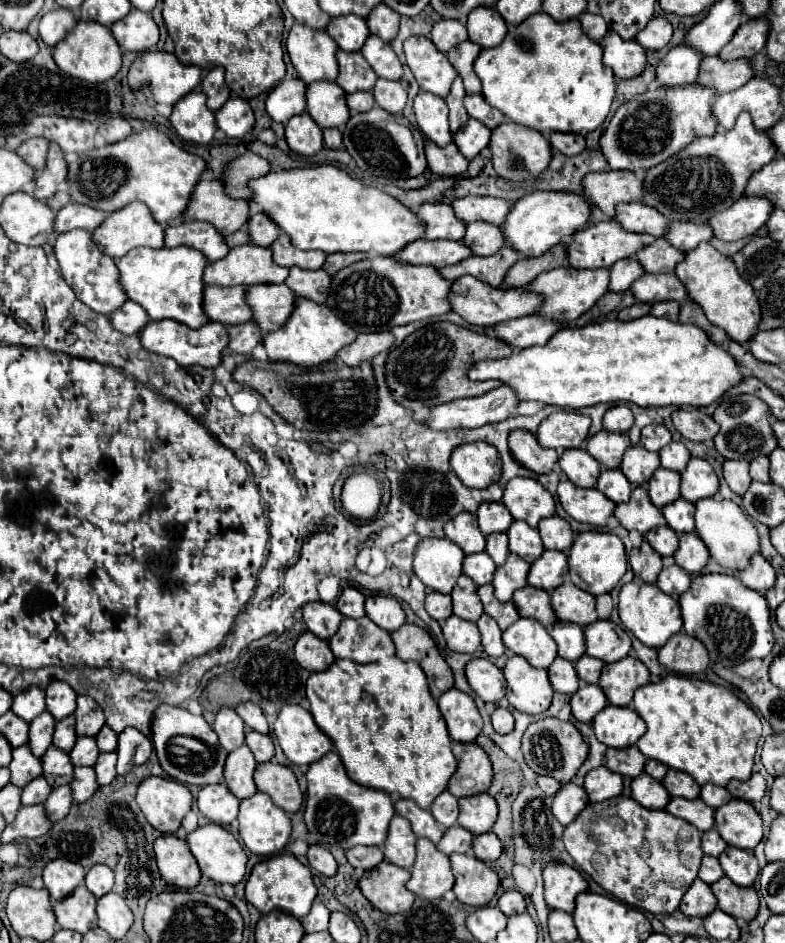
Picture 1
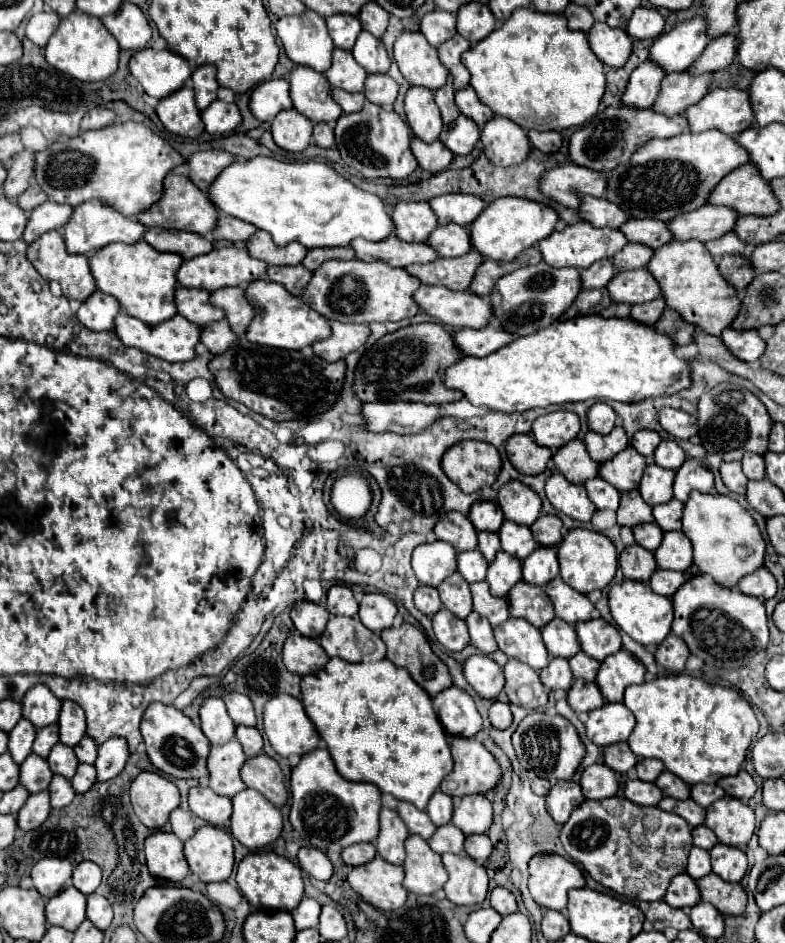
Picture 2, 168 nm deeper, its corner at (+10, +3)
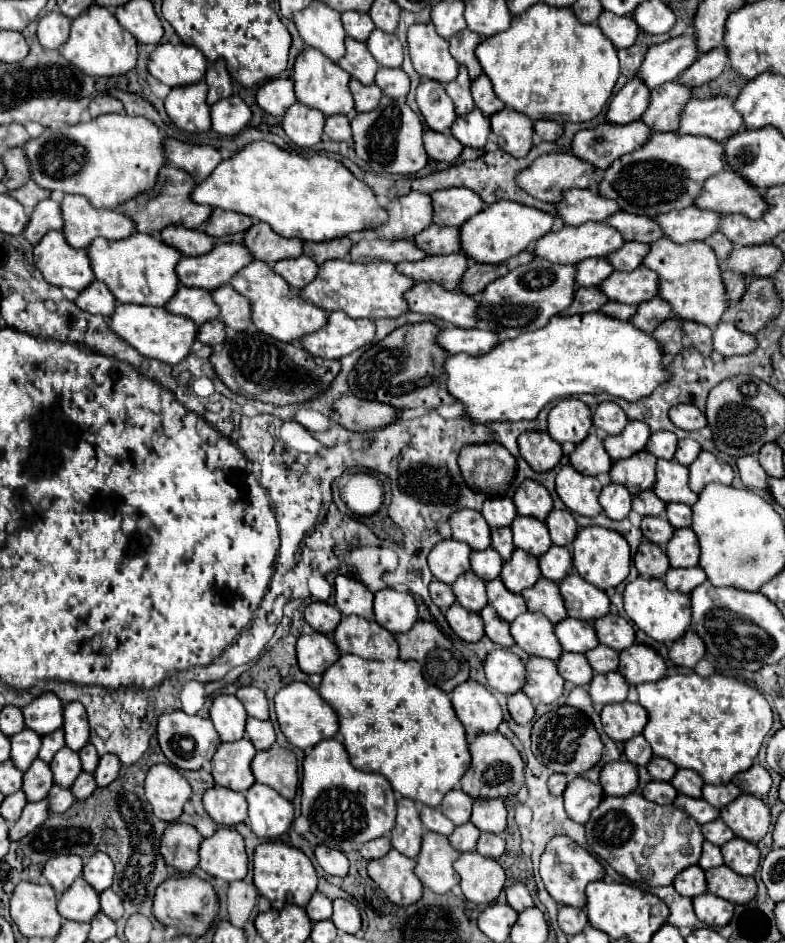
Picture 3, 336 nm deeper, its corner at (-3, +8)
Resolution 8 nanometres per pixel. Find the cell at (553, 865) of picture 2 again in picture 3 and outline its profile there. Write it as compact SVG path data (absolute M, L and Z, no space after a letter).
M555 836L549 840L539 866L541 880L545 884L545 890L561 904L583 908L585 906L585 886L593 880L601 880L605 876L603 866L597 862L593 854L589 854L585 848L575 844L567 836Z

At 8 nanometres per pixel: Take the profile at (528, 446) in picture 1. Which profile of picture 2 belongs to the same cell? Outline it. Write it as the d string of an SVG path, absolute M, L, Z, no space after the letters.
M512 435L506 441L506 453L510 463L524 475L540 475L546 471L546 463L554 455L552 449L540 447L532 435Z

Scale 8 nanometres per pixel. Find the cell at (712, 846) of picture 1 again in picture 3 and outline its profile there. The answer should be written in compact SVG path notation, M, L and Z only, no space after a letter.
M715 820L715 822L709 822L709 824L703 824L701 826L701 832L705 836L705 840L709 840L711 844L715 846L723 846L725 842L729 842L731 838L735 838L735 834L731 832L731 828L727 828L727 824L723 820Z

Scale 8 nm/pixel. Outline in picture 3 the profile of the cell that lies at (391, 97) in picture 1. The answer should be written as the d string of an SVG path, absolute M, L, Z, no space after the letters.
M379 68L375 84L389 98L401 98L409 92L409 76L401 68Z

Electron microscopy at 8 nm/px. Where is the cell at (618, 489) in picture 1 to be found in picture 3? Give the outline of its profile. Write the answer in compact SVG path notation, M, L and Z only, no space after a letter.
M609 484L601 490L599 504L603 506L603 512L611 520L623 520L623 518L627 518L629 510L631 510L631 494L625 486Z

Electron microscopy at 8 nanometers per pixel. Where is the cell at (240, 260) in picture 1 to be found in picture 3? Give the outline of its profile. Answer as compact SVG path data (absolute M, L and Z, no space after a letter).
M217 244L209 254L203 256L183 256L181 262L177 264L177 276L183 286L193 286L193 288L205 288L205 290L215 290L223 284L229 284L231 278L241 270L241 266L249 266L251 262L251 252L243 244Z

